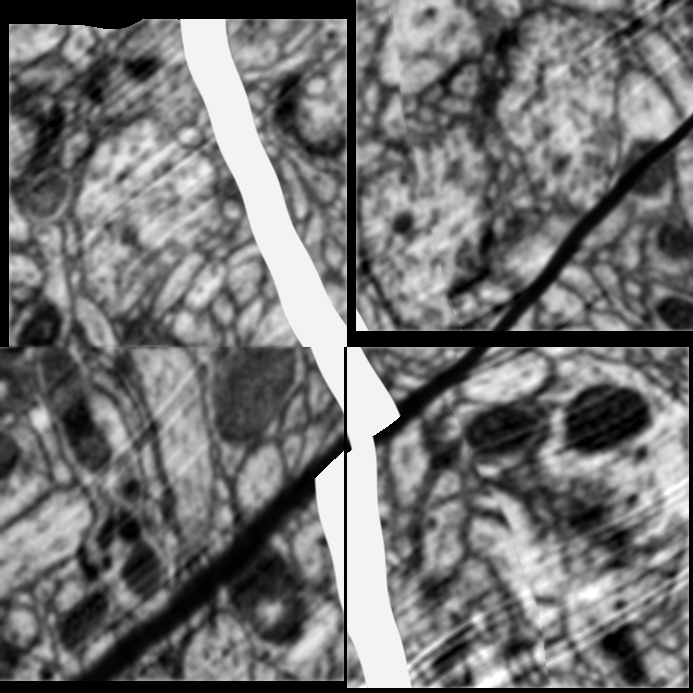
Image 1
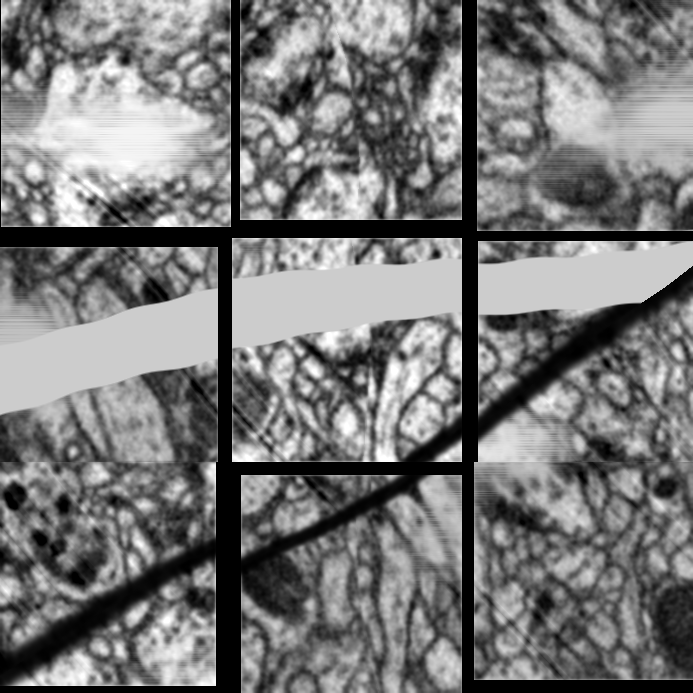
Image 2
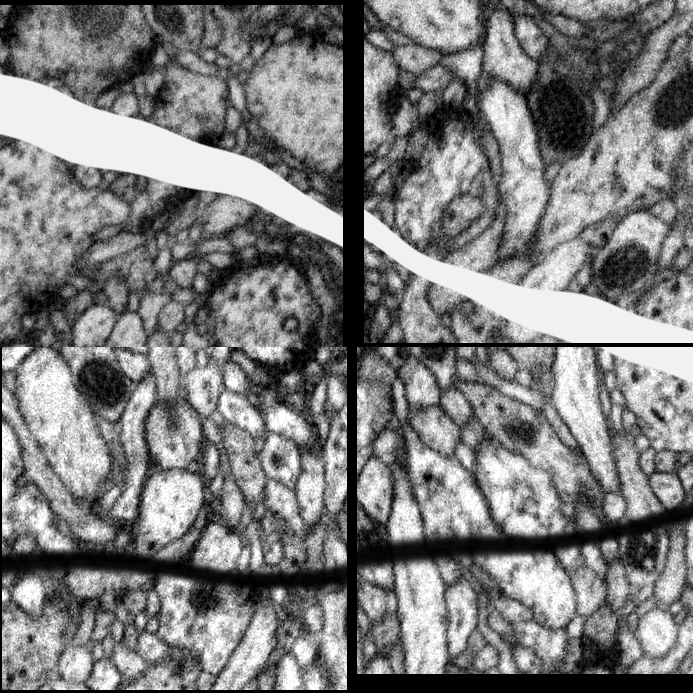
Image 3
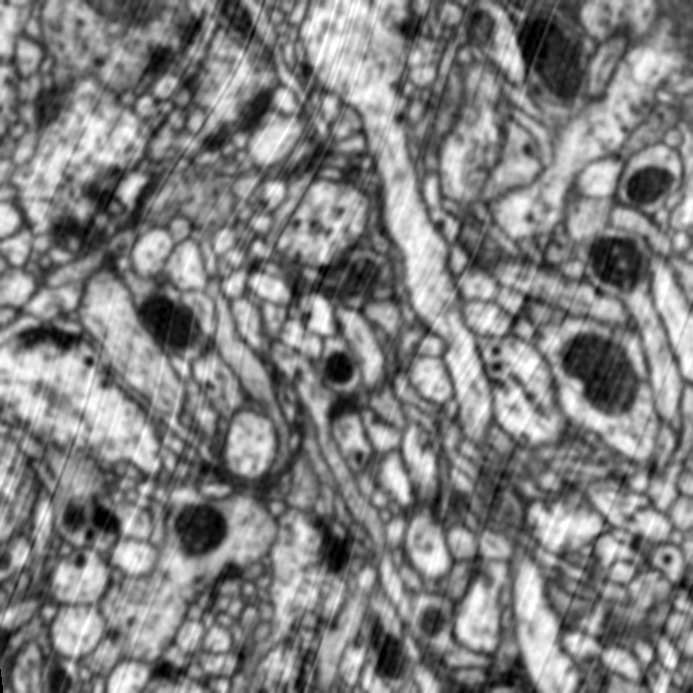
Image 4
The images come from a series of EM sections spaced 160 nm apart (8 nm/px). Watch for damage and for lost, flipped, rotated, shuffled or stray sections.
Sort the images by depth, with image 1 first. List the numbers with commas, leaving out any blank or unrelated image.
1, 2, 3, 4

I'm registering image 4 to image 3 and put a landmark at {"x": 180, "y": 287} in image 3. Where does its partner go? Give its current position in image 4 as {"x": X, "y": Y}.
{"x": 242, "y": 203}

